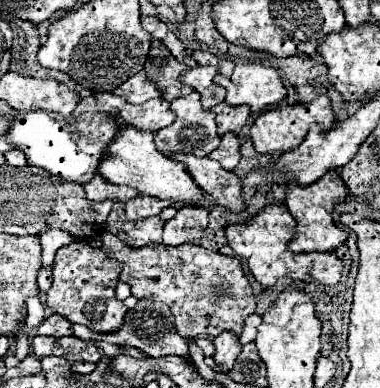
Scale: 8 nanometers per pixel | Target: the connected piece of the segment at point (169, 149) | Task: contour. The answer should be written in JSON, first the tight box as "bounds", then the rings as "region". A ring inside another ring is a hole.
{"bounds":[155,91,221,157],"region":[[[193,91],[191,95],[175,99],[171,103],[171,111],[175,111],[175,123],[169,125],[169,127],[165,127],[165,129],[159,129],[155,133],[155,145],[157,145],[157,149],[165,157],[171,157],[173,153],[179,153],[179,151],[205,157],[205,155],[209,155],[219,145],[221,137],[217,135],[215,115],[213,115],[213,111],[203,111],[197,91]]]}

